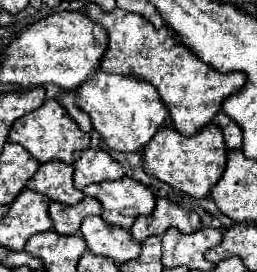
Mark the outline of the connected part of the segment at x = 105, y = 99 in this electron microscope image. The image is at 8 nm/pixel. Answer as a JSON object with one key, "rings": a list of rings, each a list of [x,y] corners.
{"rings":[[[96,71],[90,81],[84,81],[76,89],[76,107],[92,119],[92,127],[102,135],[106,145],[122,153],[142,151],[168,119],[168,109],[154,85],[138,77],[112,75],[104,71]]]}

